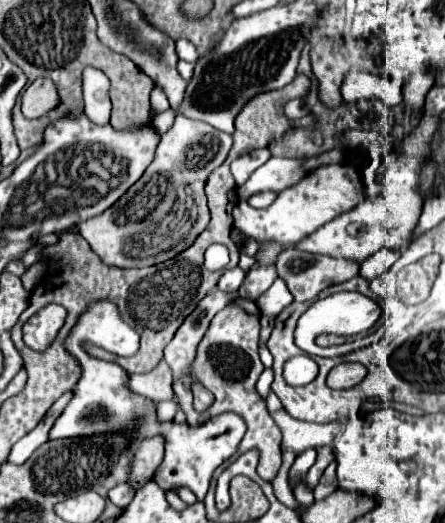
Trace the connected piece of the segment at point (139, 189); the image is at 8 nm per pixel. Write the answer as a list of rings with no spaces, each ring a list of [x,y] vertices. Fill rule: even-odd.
[[[176,114],[174,126],[170,128],[168,134],[162,136],[162,140],[156,148],[156,156],[150,162],[150,166],[146,168],[146,172],[142,174],[142,178],[114,204],[114,208],[80,224],[80,228],[84,228],[84,230],[120,230],[120,248],[102,246],[102,244],[92,242],[92,250],[100,256],[100,260],[106,266],[140,268],[140,266],[158,264],[158,256],[162,256],[162,262],[164,262],[164,260],[178,256],[186,248],[190,248],[190,244],[194,242],[194,240],[190,240],[190,232],[178,242],[174,242],[174,240],[168,242],[172,230],[160,230],[160,222],[170,214],[170,210],[172,210],[170,206],[176,198],[174,184],[178,182],[182,186],[192,188],[194,198],[198,198],[198,224],[206,222],[204,216],[200,216],[204,212],[208,212],[204,186],[206,186],[208,176],[214,172],[214,168],[218,168],[226,160],[226,156],[230,152],[230,144],[232,144],[230,134],[214,130],[206,122],[190,120],[188,116]],[[154,216],[158,216],[158,228],[154,228]],[[154,236],[158,236],[158,256],[154,256]]]

